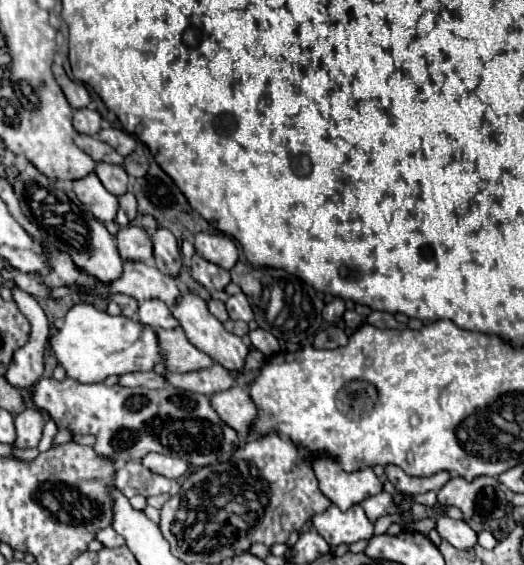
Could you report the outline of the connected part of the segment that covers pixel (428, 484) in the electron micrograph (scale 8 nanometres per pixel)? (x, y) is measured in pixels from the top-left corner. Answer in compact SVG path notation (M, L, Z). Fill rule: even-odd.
M386 466L386 478L396 486L396 490L400 492L406 492L406 494L424 494L424 492L438 492L448 480L450 480L450 472L442 470L434 476L428 476L428 478L414 478L414 476L408 476L402 468L398 466Z

